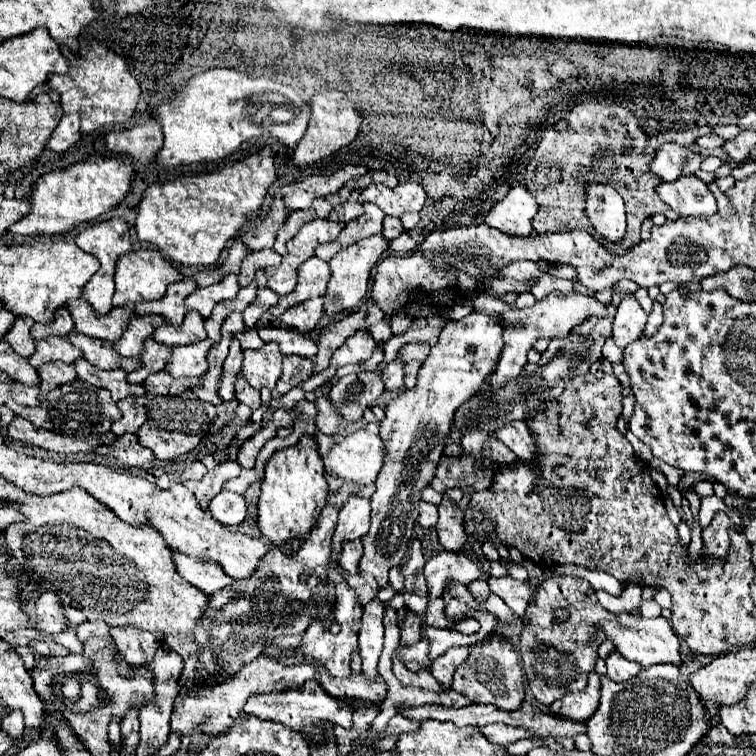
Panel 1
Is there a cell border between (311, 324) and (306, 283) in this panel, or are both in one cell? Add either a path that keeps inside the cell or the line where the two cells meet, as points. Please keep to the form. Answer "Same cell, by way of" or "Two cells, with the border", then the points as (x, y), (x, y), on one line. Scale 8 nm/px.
Two cells, with the border (280, 319), (280, 317), (289, 308), (293, 308), (293, 306), (298, 306), (300, 303), (309, 301), (311, 298), (314, 297), (323, 297)

